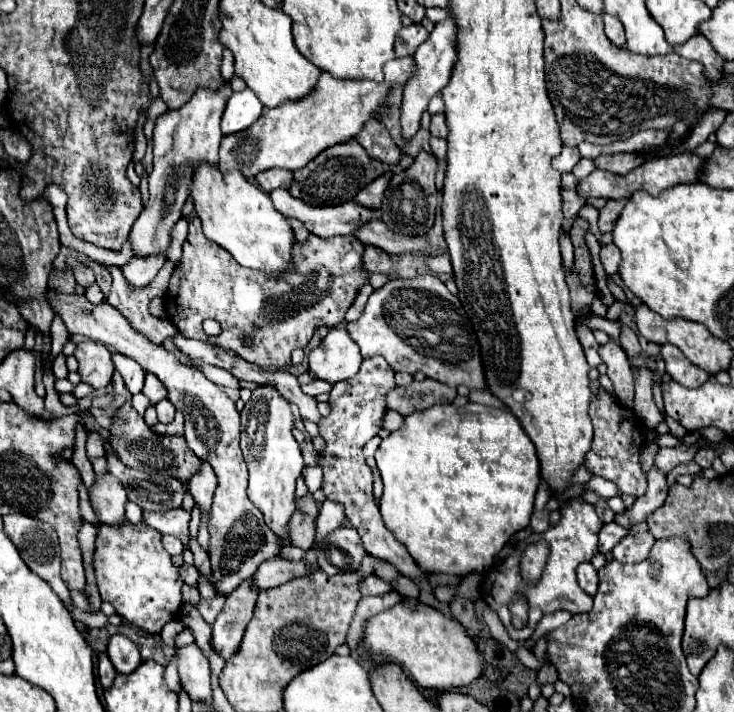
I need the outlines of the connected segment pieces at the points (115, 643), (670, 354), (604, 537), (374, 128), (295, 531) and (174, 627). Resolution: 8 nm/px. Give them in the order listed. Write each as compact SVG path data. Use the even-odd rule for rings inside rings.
M114 634L110 638L106 652L108 652L114 668L120 674L130 674L130 672L134 672L142 664L138 646L132 640L128 640L126 636L122 636L122 634Z
M674 344L662 346L662 358L666 362L666 372L672 376L672 380L686 388L698 388L708 380L708 374L704 370L698 370L692 362L688 362L680 348L676 348Z
M616 522L604 524L602 530L600 530L600 534L598 534L598 538L600 538L598 550L600 550L602 554L608 554L608 552L610 552L626 534L628 534L628 530L626 530L624 526L616 524Z
M370 118L364 124L360 134L356 136L356 142L362 144L362 148L370 154L370 158L378 158L380 162L386 162L386 164L400 162L400 156L402 156L400 148L392 142L386 126L376 118Z
M296 510L288 524L288 532L292 536L294 546L302 550L310 550L314 544L314 536L316 536L316 518Z
M166 624L166 626L162 628L162 632L160 632L164 644L174 646L174 636L176 636L180 630L184 630L184 626L180 626L180 624Z

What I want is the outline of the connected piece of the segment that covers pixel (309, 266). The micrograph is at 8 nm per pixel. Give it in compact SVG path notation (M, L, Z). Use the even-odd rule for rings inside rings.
M192 218L182 258L162 298L164 308L182 336L232 350L260 368L282 368L290 364L294 348L304 348L310 342L316 328L334 328L344 320L358 290L368 284L370 272L362 264L362 252L364 246L350 236L322 240L310 234L306 242L296 242L292 248L294 270L266 278L258 270L242 270L226 250L202 234L200 218ZM206 318L222 326L220 336L206 336L202 330ZM248 334L252 346L244 346Z

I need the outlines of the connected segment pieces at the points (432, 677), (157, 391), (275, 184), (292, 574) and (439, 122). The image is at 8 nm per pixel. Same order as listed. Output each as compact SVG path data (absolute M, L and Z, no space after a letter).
M400 602L394 608L370 618L364 628L364 644L370 654L382 654L386 662L396 662L404 668L410 680L422 688L452 690L472 684L484 672L484 656L466 628L444 616L440 610L424 604Z
M146 374L146 382L144 382L144 390L142 390L142 394L146 394L146 396L150 398L152 404L156 404L156 402L168 398L168 390L166 390L166 386L164 386L158 378L154 378L154 374Z
M272 168L272 170L266 170L266 172L260 172L256 176L256 182L262 186L264 192L274 192L278 188L284 188L288 190L290 184L292 184L292 172L288 170L280 170L280 168Z
M312 548L306 554L306 562L290 562L278 556L262 562L258 572L252 576L252 580L254 580L254 586L258 586L258 590L262 592L268 588L280 586L292 578L298 578L302 574L312 574L314 570L318 570L318 564L316 564L316 552Z
M434 114L432 116L430 134L438 136L438 138L446 138L448 136L448 126L446 126L446 120L444 120L444 114Z

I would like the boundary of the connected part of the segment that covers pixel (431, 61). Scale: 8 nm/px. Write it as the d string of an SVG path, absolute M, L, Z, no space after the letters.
M448 16L444 22L436 24L436 28L430 32L428 40L416 50L414 60L416 60L418 72L404 86L404 96L402 96L402 106L400 106L400 126L402 126L404 140L410 140L418 132L422 112L428 108L430 98L436 96L450 80L450 72L456 62L456 24L454 24L452 16Z

